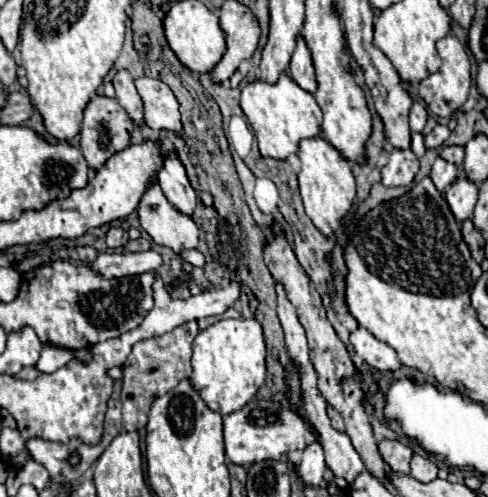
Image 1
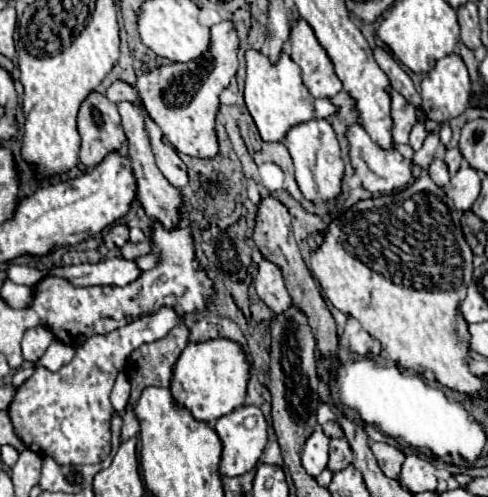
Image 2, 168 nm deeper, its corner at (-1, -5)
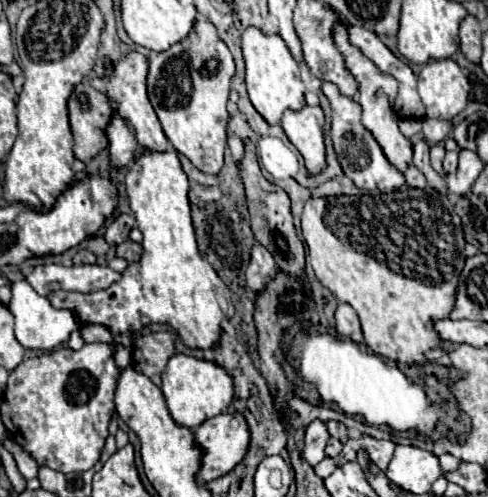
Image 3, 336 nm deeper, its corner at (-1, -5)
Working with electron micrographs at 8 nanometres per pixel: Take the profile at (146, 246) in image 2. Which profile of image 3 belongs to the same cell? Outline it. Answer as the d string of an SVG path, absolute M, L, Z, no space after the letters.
M131 239L123 241L123 243L117 247L117 257L123 257L123 259L127 259L129 263L133 263L133 261L139 261L139 259L141 259L141 253L143 253L141 245L139 245L139 243L133 243Z

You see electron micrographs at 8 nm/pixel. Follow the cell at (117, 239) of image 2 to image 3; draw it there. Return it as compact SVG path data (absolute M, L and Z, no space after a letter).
M117 215L105 229L105 241L111 243L111 245L119 245L123 241L127 241L129 237L129 231L133 229L135 225L135 217L131 215Z

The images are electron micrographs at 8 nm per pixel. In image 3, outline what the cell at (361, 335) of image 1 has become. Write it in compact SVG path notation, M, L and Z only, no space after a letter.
M339 303L335 311L335 329L343 337L351 337L355 343L363 343L363 333L359 325L359 317L351 305Z

